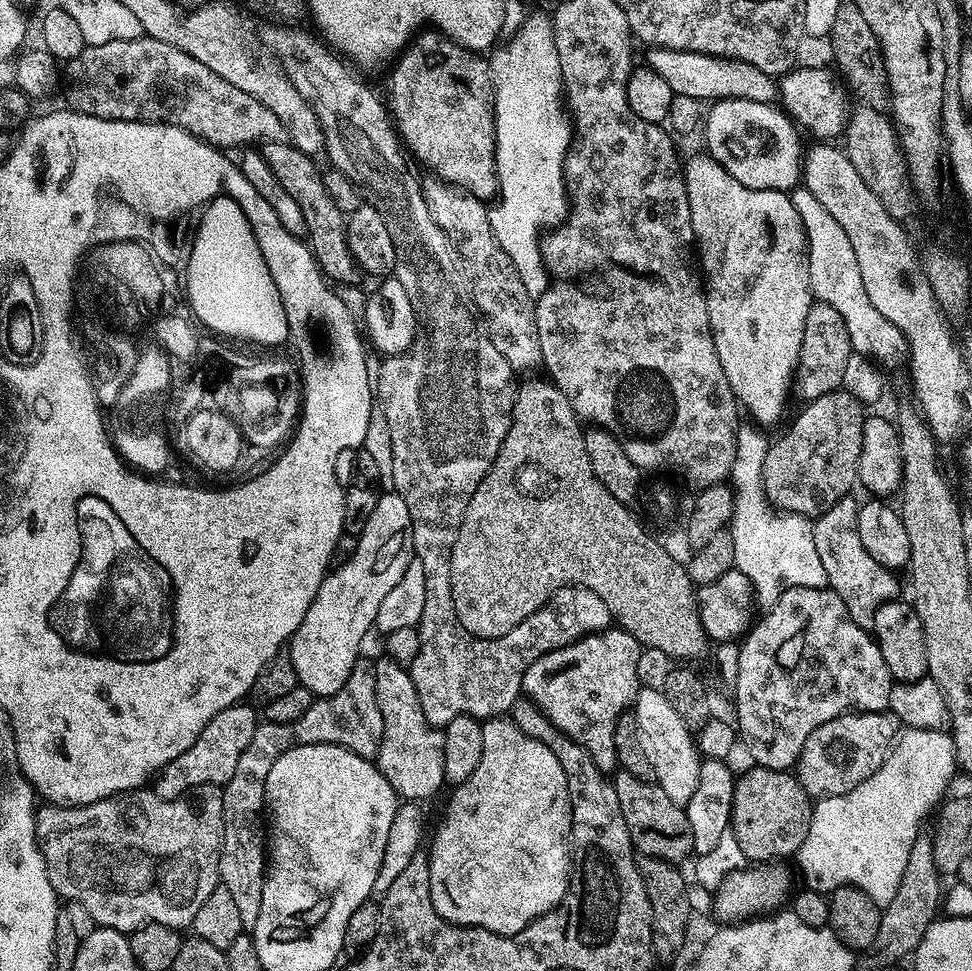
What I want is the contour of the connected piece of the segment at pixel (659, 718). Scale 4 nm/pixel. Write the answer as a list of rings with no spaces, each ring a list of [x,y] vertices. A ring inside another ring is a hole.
[[[641,687],[636,696],[634,711],[638,722],[638,738],[646,749],[646,758],[650,758],[650,766],[654,766],[655,783],[659,784],[662,790],[666,790],[666,794],[675,804],[685,806],[698,787],[702,756],[698,751],[694,732],[692,734],[684,721],[687,719],[667,695],[659,687],[656,688]]]

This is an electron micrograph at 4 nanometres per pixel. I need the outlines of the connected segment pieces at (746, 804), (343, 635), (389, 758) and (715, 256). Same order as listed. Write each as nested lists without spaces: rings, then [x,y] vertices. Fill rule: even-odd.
[[[752,766],[749,772],[735,777],[730,830],[742,850],[745,861],[776,862],[779,856],[795,857],[796,851],[806,842],[809,829],[808,817],[812,814],[813,797],[803,788],[791,771],[779,772],[759,766]]]
[[[395,490],[381,491],[378,506],[370,513],[366,526],[355,537],[356,549],[348,556],[348,561],[341,568],[333,567],[325,576],[322,586],[318,586],[318,594],[314,594],[314,602],[310,602],[310,610],[306,610],[306,618],[294,630],[292,639],[286,645],[286,654],[294,662],[296,679],[299,687],[308,688],[313,697],[325,698],[333,696],[342,686],[346,686],[346,678],[350,678],[350,670],[354,670],[356,661],[361,659],[360,643],[373,631],[378,614],[378,606],[390,589],[406,574],[406,566],[414,558],[412,547],[412,519],[410,506],[402,502]]]
[[[387,658],[375,661],[374,690],[378,694],[378,710],[382,710],[382,742],[374,763],[390,782],[397,797],[408,802],[424,802],[440,787],[445,787],[442,754],[444,733],[426,722],[422,714],[422,702],[418,702],[418,690],[414,690],[412,673],[407,667]]]
[[[692,184],[692,199],[689,200],[692,229],[698,245],[698,264],[702,269],[703,279],[706,281],[707,296],[705,300],[709,310],[709,324],[712,327],[714,346],[717,348],[718,358],[721,359],[722,370],[725,371],[726,378],[729,379],[729,386],[733,388],[733,393],[742,405],[743,411],[747,415],[749,412],[753,416],[749,417],[757,425],[776,424],[784,412],[784,407],[788,404],[788,391],[792,388],[792,376],[794,380],[794,373],[800,363],[800,351],[804,342],[808,311],[812,309],[814,303],[812,279],[808,276],[808,233],[804,229],[805,217],[800,216],[795,202],[788,197],[791,195],[784,190],[775,188],[758,190],[757,188],[747,188],[741,184],[738,188],[728,188],[728,192],[736,192],[736,196],[700,196],[700,192],[696,192],[696,184]]]

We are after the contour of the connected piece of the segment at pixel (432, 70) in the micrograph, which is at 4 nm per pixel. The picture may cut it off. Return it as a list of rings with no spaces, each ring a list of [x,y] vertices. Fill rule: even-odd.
[[[420,34],[413,39],[412,43],[400,54],[395,61],[396,69],[392,72],[392,102],[390,100],[390,115],[395,123],[395,129],[399,132],[399,137],[408,152],[423,167],[428,167],[433,172],[433,177],[439,178],[443,183],[451,184],[454,188],[459,188],[462,192],[468,192],[472,196],[485,202],[491,201],[491,196],[495,197],[498,192],[498,175],[496,171],[496,90],[492,87],[492,70],[487,59],[483,55],[477,54],[471,48],[464,48],[460,44],[453,44],[447,38],[437,38],[432,34]]]

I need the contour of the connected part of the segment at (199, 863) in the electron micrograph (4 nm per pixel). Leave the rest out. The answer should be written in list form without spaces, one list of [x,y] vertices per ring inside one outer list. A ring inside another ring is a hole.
[[[203,784],[197,788],[190,788],[184,795],[167,800],[156,795],[155,791],[147,787],[133,788],[130,792],[120,792],[116,796],[107,796],[98,802],[89,804],[73,804],[61,806],[59,804],[45,803],[36,810],[36,845],[40,847],[40,853],[44,855],[46,870],[50,882],[54,886],[57,897],[65,901],[73,900],[82,902],[86,910],[90,910],[90,918],[96,920],[102,928],[113,928],[125,934],[131,934],[143,924],[161,924],[177,930],[189,927],[202,907],[202,902],[210,898],[210,890],[214,890],[220,883],[220,844],[224,840],[224,807],[222,806],[223,791],[217,785]]]

